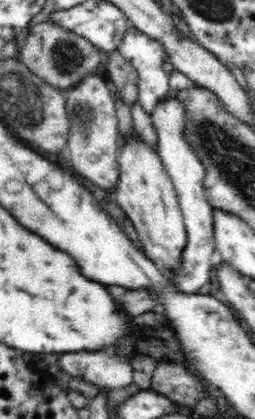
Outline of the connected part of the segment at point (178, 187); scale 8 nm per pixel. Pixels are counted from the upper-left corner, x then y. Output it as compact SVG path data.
M176 98L161 99L154 106L151 119L158 135L157 150L172 179L187 232L186 246L181 254L180 266L170 276L169 282L179 292L197 295L200 293L200 288L210 280L210 270L212 270L212 266L215 264L214 259L217 256L213 235L214 208L209 200L206 200L204 188L206 169L184 135L187 122L186 108L180 100L176 100Z

